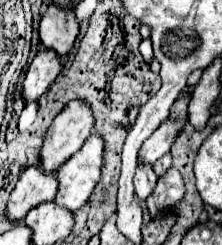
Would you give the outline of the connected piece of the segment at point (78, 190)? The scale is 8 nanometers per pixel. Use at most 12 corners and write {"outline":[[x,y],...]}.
{"outline":[[94,132],[60,166],[56,204],[82,208],[100,180],[104,138]]}

